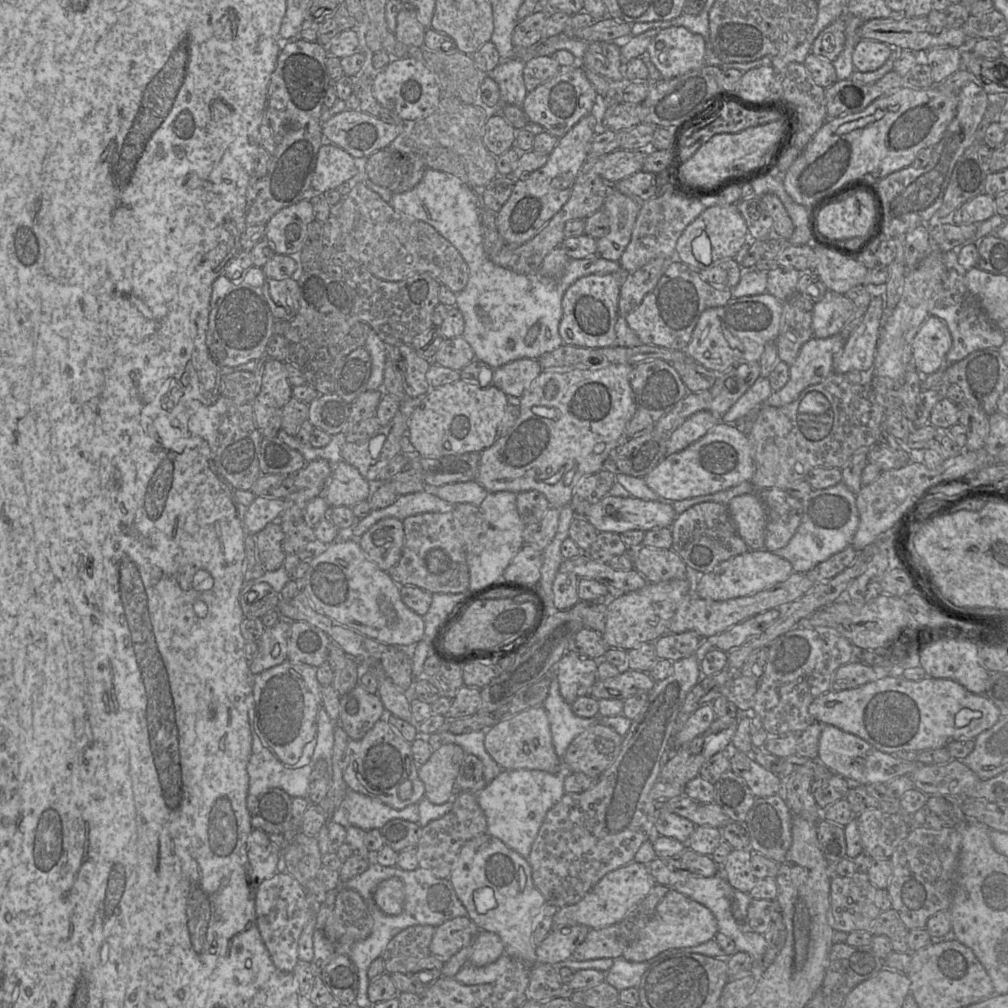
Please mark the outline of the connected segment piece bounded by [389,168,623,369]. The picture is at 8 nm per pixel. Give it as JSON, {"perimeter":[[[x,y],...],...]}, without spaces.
{"perimeter":[[[427,168],[416,186],[406,192],[393,193],[389,204],[399,212],[431,225],[459,251],[465,260],[469,268],[469,278],[465,288],[456,294],[455,304],[464,318],[462,337],[472,347],[476,359],[494,369],[518,359],[538,360],[545,353],[562,346],[564,343],[559,333],[559,324],[562,318],[562,298],[567,288],[583,276],[623,271],[619,261],[607,260],[598,254],[582,259],[570,259],[564,274],[559,279],[545,278],[539,273],[518,274],[494,264],[484,250],[480,196],[472,186],[451,173]]]}

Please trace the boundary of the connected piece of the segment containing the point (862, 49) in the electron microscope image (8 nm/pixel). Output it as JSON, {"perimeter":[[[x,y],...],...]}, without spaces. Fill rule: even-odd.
{"perimeter":[[[861,39],[853,51],[852,62],[854,69],[859,72],[878,70],[895,50],[883,42]]]}

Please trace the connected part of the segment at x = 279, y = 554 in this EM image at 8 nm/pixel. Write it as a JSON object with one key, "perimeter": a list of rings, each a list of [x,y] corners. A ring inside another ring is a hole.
{"perimeter":[[[279,521],[268,523],[256,534],[260,561],[266,571],[276,571],[283,566],[286,553],[282,548],[284,533]]]}

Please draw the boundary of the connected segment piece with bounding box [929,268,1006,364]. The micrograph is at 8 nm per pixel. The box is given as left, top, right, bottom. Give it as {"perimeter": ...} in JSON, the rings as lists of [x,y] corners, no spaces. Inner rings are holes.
{"perimeter":[[[954,268],[947,270],[944,280],[932,296],[929,314],[945,320],[950,330],[952,346],[947,353],[946,364],[961,361],[977,350],[998,349],[1005,341],[1006,333],[990,320],[979,299],[968,289],[964,274]]]}

